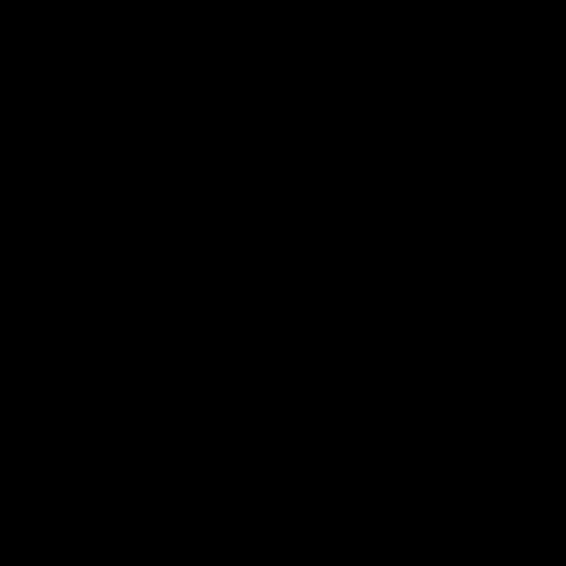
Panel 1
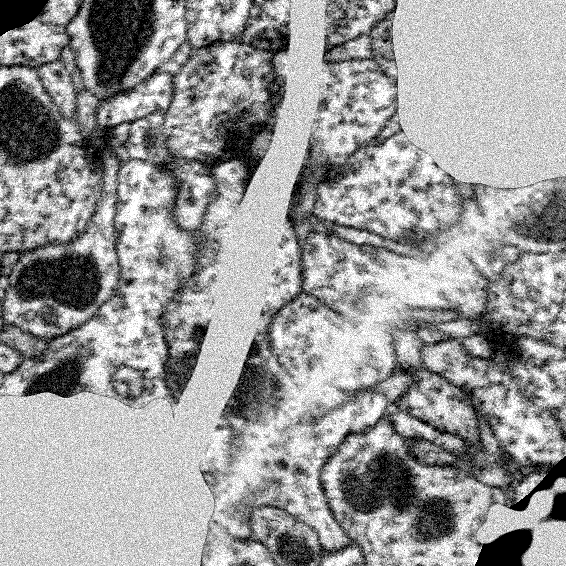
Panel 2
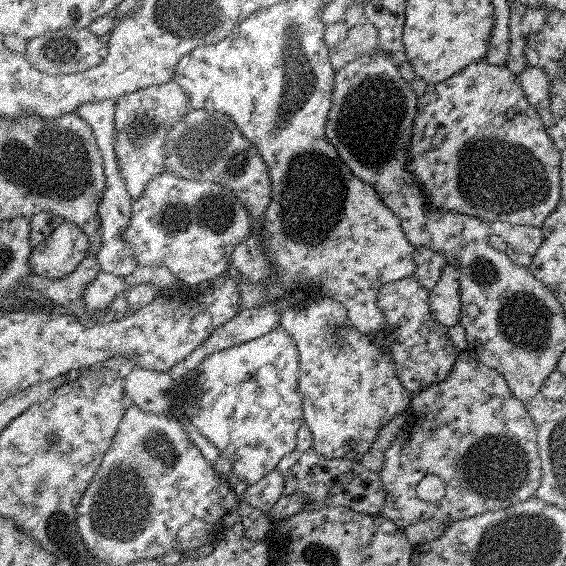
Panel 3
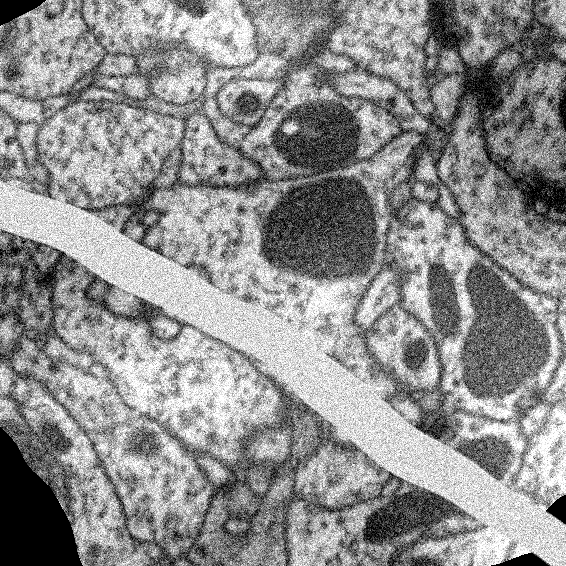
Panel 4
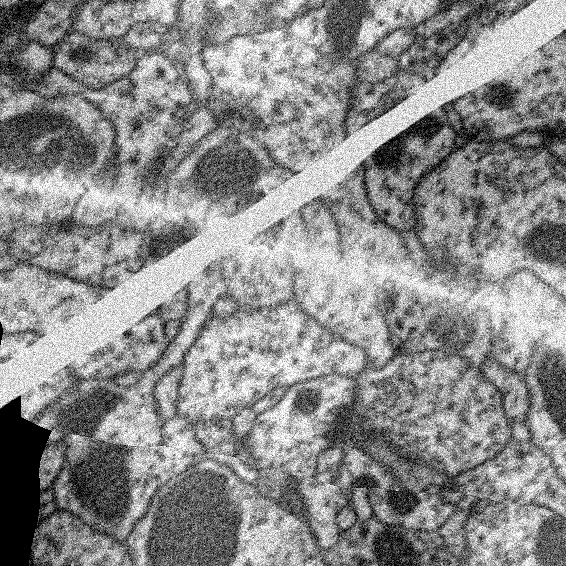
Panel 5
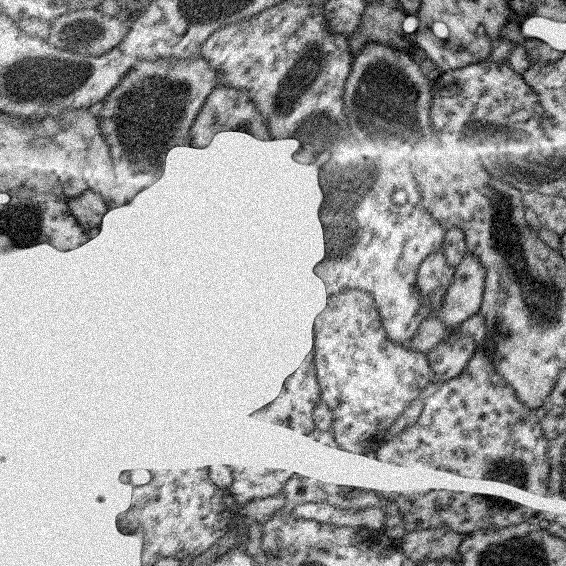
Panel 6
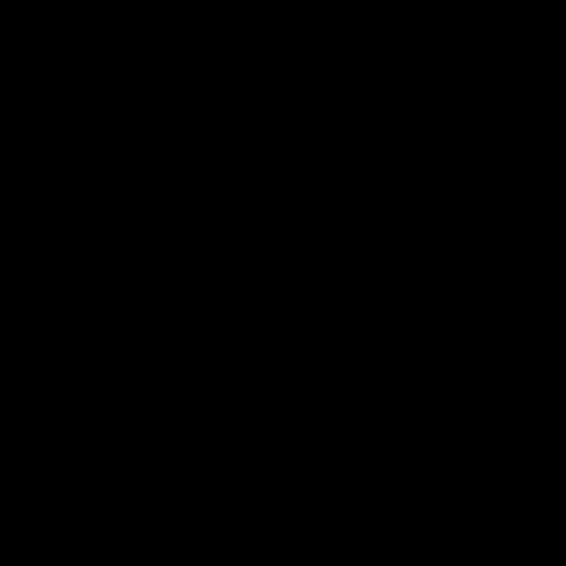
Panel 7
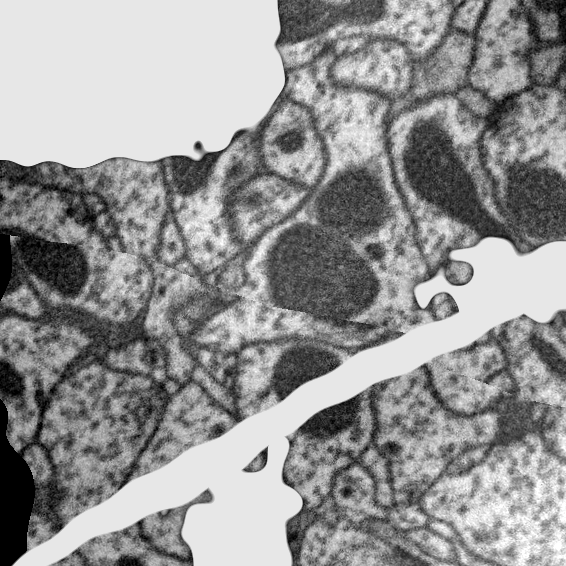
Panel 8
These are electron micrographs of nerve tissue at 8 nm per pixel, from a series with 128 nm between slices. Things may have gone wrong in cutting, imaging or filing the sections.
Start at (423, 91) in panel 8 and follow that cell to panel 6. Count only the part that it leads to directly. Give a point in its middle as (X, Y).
(385, 21)

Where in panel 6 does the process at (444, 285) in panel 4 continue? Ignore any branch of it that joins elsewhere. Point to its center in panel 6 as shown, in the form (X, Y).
(145, 120)

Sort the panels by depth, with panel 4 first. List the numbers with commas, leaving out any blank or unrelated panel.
4, 8, 6, 3, 2, 5

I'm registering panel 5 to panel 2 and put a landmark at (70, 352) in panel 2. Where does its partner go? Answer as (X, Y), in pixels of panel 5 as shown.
(342, 98)

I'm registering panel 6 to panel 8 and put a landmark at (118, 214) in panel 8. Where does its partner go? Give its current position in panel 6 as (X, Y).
(99, 199)

